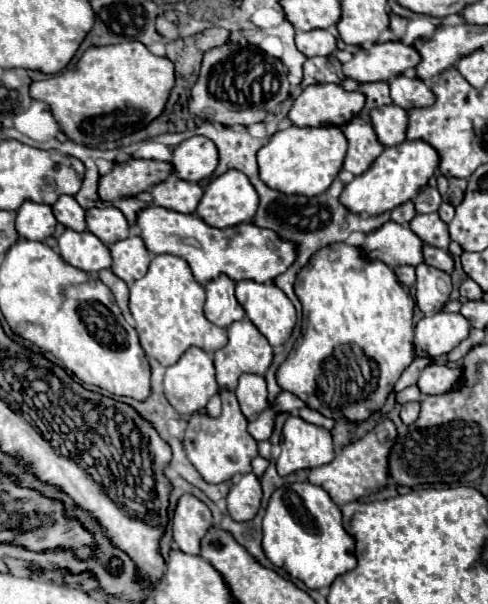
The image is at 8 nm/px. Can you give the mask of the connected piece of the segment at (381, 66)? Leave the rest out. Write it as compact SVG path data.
M401 41L373 43L367 49L359 49L349 63L343 63L343 75L357 79L359 83L371 81L389 81L405 73L411 67L419 65L421 55L413 45Z

